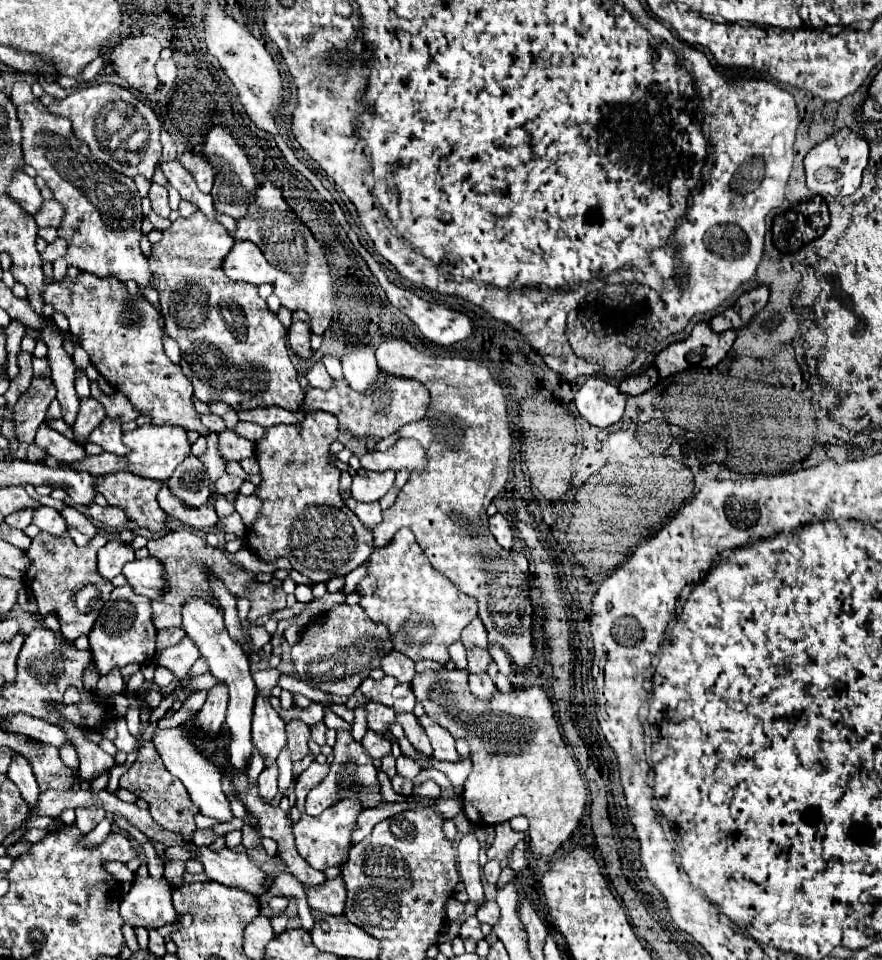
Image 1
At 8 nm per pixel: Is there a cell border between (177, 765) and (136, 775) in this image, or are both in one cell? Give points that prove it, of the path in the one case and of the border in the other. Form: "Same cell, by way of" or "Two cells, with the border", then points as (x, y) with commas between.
Two cells, with the border (151, 740), (159, 756), (161, 756), (165, 768), (185, 785), (190, 799), (197, 806), (199, 812)

